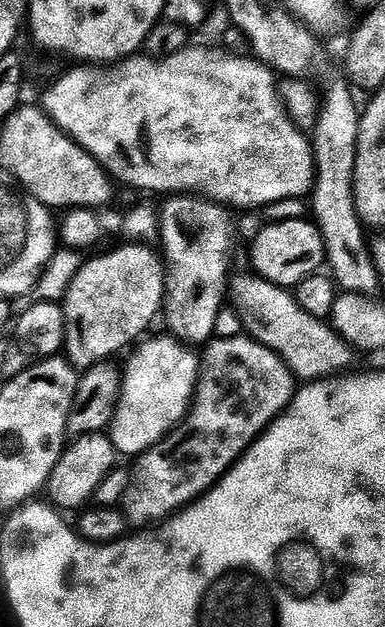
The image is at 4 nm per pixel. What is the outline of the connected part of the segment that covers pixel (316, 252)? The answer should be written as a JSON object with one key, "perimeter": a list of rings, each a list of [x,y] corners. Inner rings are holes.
{"perimeter":[[[308,219],[266,223],[261,233],[251,241],[250,248],[253,248],[249,252],[253,259],[252,271],[286,290],[296,289],[297,285],[320,269],[317,268],[320,264],[326,263],[324,240],[317,226]]]}

